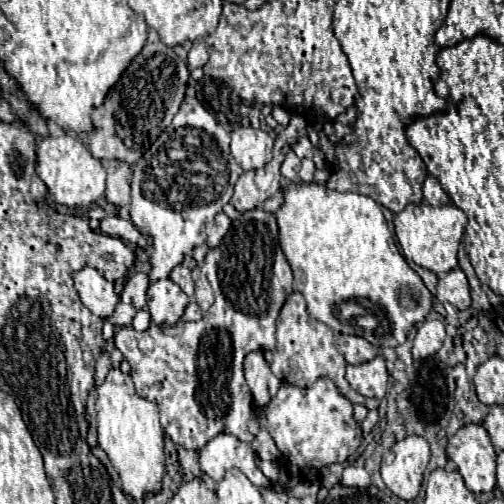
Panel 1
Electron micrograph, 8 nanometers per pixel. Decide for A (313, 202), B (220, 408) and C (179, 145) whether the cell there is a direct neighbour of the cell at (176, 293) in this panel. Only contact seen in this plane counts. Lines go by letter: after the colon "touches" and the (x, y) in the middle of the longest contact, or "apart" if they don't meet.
A: apart
B: touches (166, 323)
C: touches (157, 280)

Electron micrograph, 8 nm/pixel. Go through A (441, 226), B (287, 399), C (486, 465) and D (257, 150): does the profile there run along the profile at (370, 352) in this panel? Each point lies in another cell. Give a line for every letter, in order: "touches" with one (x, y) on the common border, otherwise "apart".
A: apart
B: apart
C: apart
D: apart

